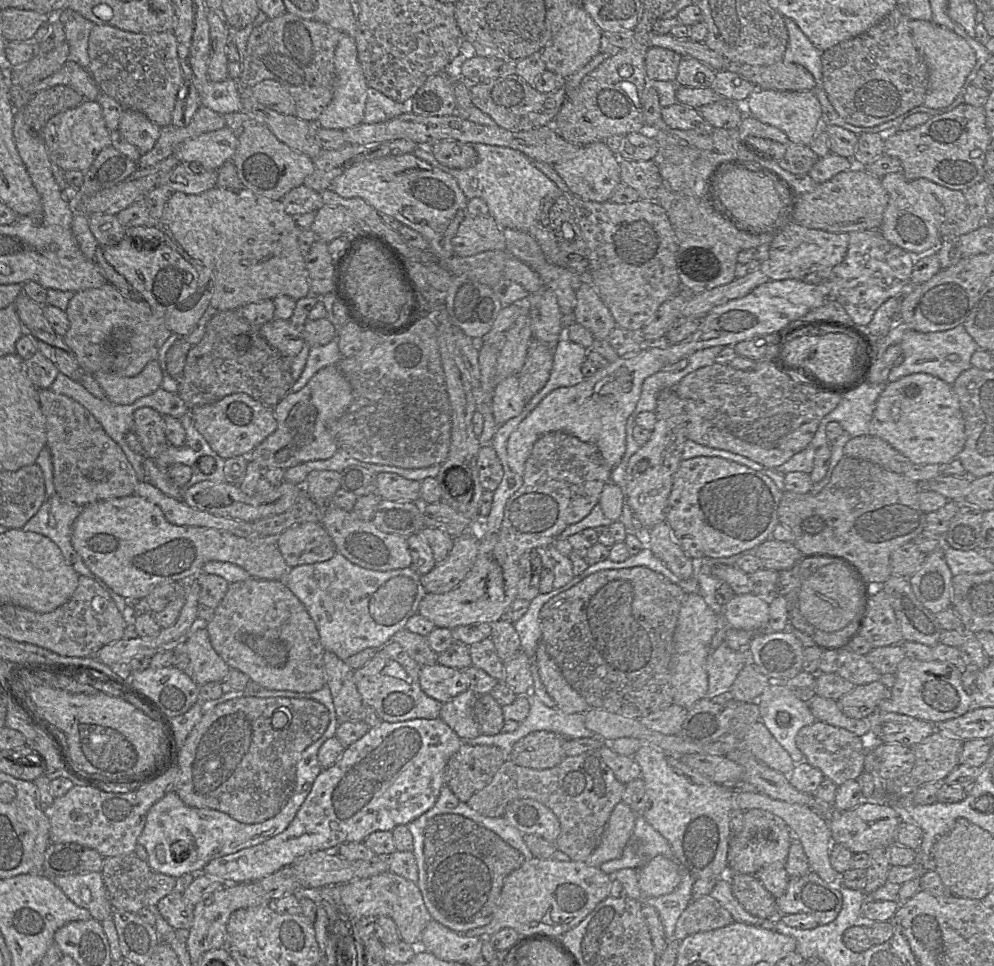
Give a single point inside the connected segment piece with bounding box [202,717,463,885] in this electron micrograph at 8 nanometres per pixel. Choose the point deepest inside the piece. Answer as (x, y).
(393, 774)

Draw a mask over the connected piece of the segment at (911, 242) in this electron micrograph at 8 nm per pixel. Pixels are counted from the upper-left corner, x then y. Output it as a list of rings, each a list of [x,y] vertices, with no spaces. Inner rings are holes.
[[[902,172],[887,174],[881,182],[887,192],[887,205],[879,230],[885,239],[915,257],[936,250],[941,242],[941,224],[964,218],[968,206],[964,192],[951,190],[925,178],[908,180]]]

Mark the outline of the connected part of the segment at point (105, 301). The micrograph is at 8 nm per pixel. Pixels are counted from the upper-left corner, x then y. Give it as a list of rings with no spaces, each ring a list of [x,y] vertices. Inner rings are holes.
[[[108,282],[99,288],[75,292],[65,311],[69,329],[63,340],[75,354],[82,371],[91,375],[108,372],[136,376],[150,361],[157,359],[160,348],[171,335],[171,331],[143,299],[131,300]],[[118,328],[128,329],[130,338],[126,343],[115,345],[115,350],[109,352],[105,349],[105,341]]]

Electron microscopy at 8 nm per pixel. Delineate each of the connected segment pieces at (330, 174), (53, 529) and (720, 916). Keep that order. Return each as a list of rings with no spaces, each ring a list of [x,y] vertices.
[[[397,139],[366,145],[345,144],[339,149],[322,149],[317,157],[311,158],[314,172],[305,179],[303,185],[322,192],[330,187],[334,178],[358,162],[413,153],[417,147],[418,144],[412,140]]]
[[[45,446],[39,453],[35,464],[37,464],[44,475],[45,479],[45,498],[38,510],[38,512],[21,528],[23,531],[30,531],[41,534],[51,541],[53,541],[60,549],[63,557],[67,563],[74,569],[76,573],[80,576],[86,576],[94,579],[102,588],[104,588],[114,600],[118,610],[124,614],[129,614],[131,609],[131,604],[124,597],[116,594],[109,586],[107,586],[99,577],[93,574],[90,569],[85,565],[84,561],[80,555],[75,551],[72,546],[71,536],[72,536],[72,526],[76,518],[81,513],[82,508],[74,503],[69,503],[63,500],[56,492],[54,482],[53,482],[53,462],[50,449]]]
[[[710,895],[691,901],[677,920],[674,939],[682,941],[698,933],[728,926],[733,917],[715,898]]]

